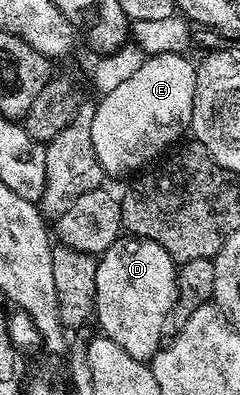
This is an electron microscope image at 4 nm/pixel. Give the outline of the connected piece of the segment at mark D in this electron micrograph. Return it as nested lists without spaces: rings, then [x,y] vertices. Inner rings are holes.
[[[121,238],[106,250],[104,255],[96,262],[96,310],[94,313],[95,323],[100,323],[99,331],[108,336],[130,358],[148,362],[160,351],[164,336],[162,334],[162,322],[175,306],[176,298],[176,275],[178,265],[176,261],[158,246],[153,240],[142,240],[139,238]]]

